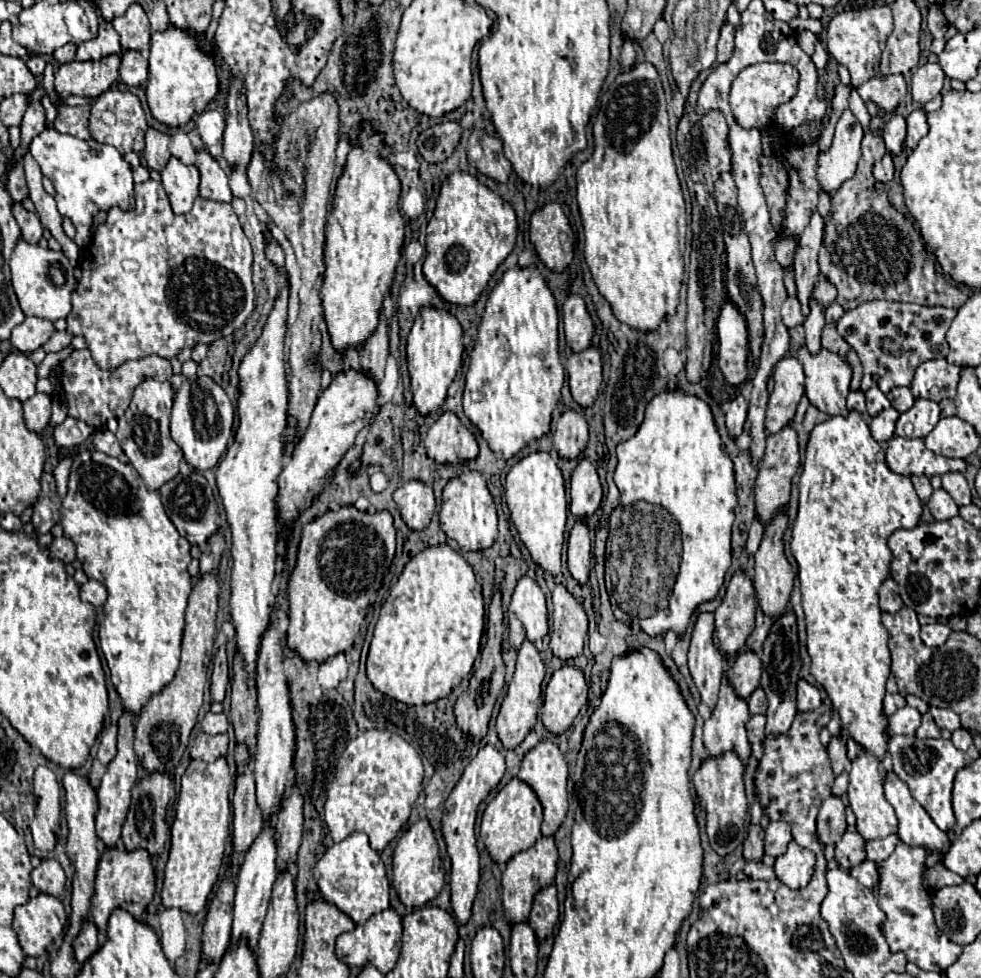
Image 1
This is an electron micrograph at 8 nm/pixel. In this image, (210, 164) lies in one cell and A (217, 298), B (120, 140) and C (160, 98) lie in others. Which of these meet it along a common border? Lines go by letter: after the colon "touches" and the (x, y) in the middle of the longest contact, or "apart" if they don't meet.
A: touches (214, 200)
B: apart
C: apart

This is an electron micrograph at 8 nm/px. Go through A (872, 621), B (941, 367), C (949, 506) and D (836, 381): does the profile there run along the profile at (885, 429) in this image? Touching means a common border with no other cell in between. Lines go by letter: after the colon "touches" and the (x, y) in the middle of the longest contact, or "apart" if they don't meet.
A: touches (871, 434)
B: apart
C: apart
D: apart

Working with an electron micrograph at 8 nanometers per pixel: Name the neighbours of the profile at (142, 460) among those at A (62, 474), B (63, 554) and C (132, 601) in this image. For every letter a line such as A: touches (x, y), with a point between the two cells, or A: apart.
A: apart
B: apart
C: touches (141, 478)

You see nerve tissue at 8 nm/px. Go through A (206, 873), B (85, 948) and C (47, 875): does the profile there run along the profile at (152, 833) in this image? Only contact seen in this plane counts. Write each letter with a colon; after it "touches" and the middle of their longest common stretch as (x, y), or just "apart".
A: touches (172, 820)
B: apart
C: apart

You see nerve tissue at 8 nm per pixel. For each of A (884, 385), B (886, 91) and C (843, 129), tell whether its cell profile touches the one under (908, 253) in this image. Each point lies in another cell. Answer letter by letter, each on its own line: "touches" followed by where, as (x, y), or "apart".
A: touches (902, 301)
B: touches (883, 111)
C: touches (856, 164)

